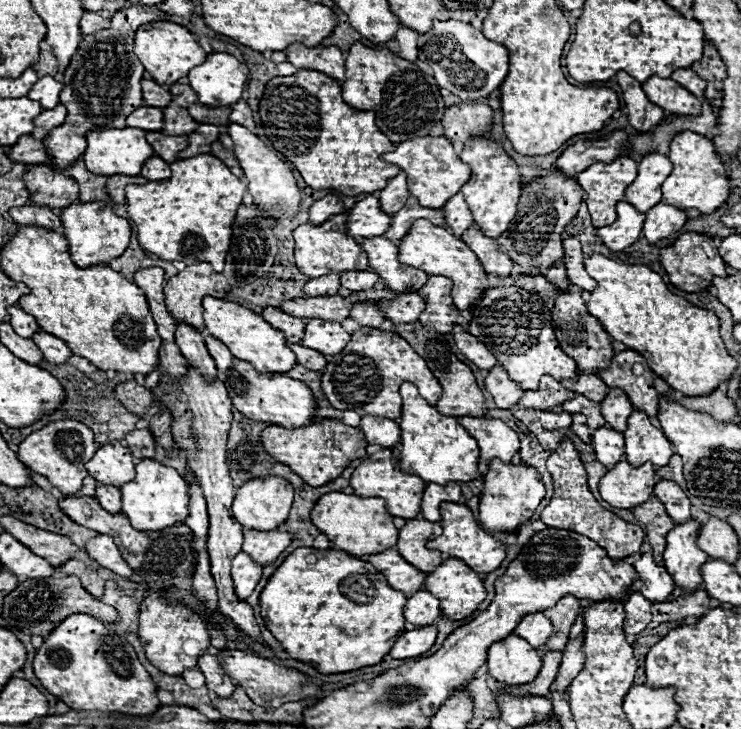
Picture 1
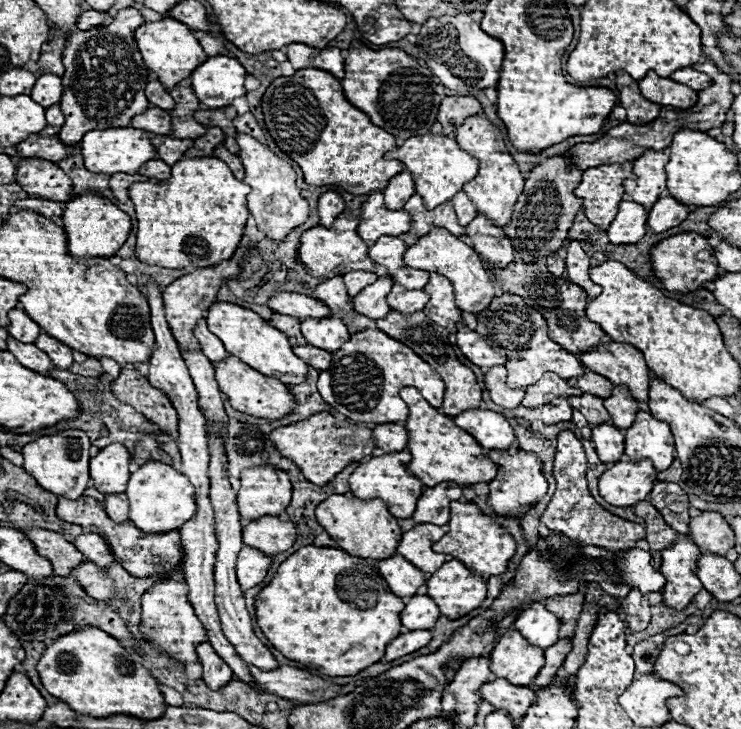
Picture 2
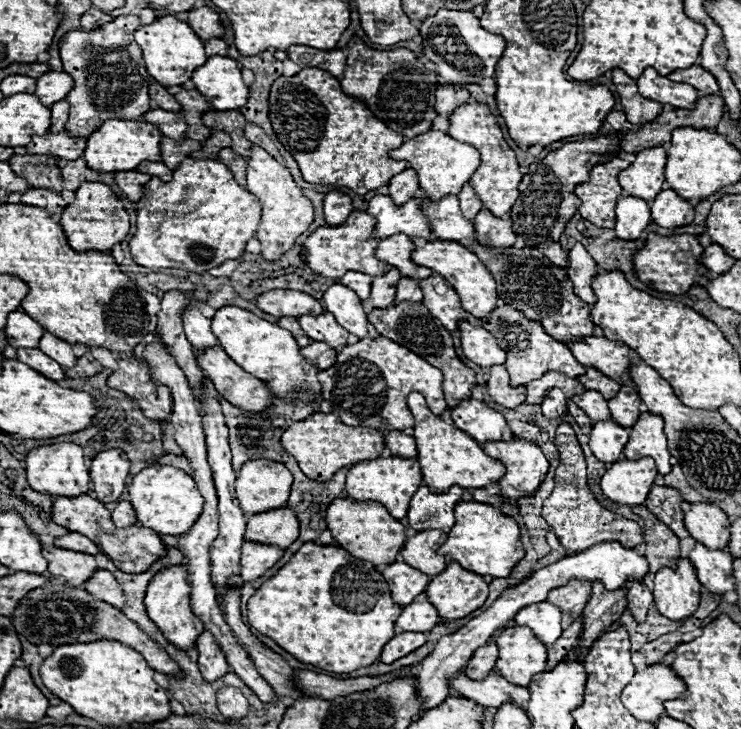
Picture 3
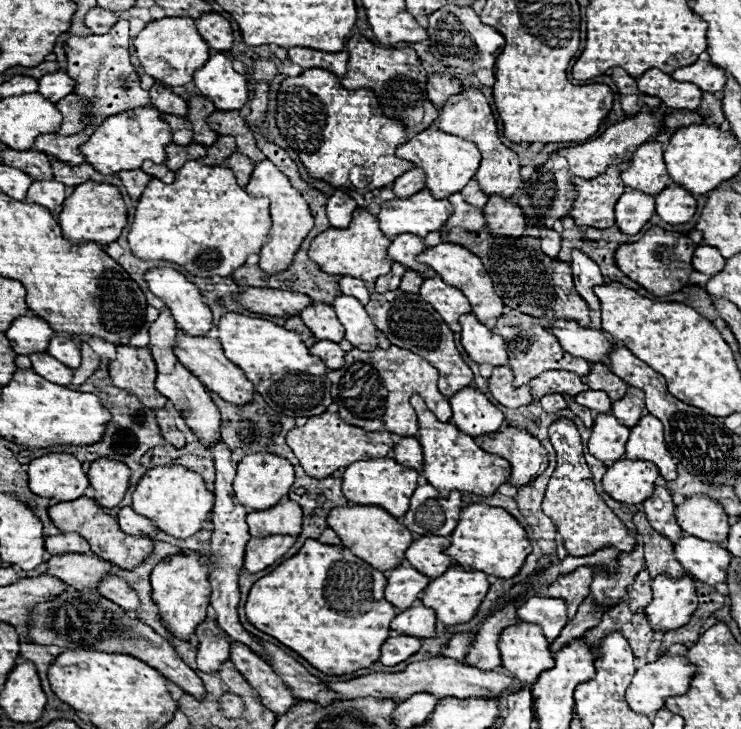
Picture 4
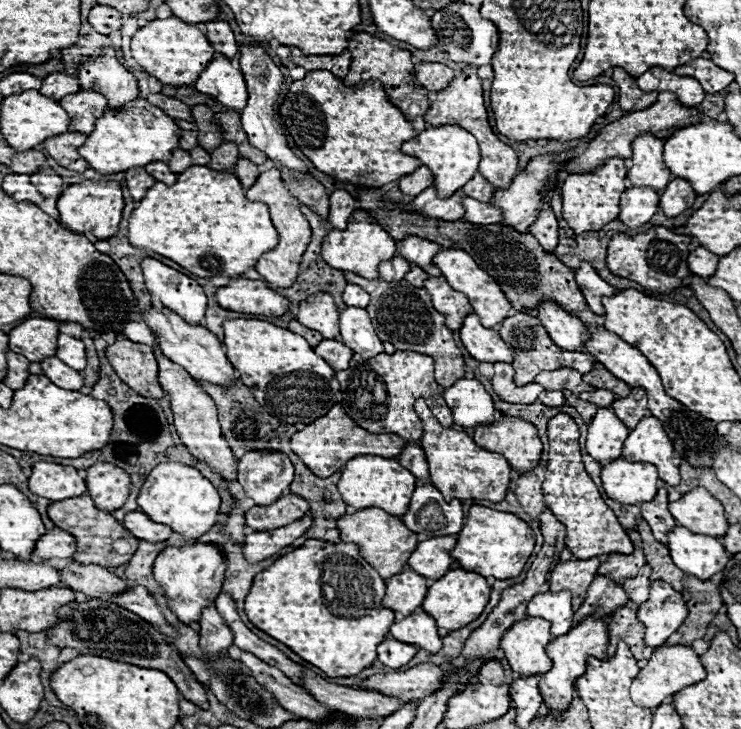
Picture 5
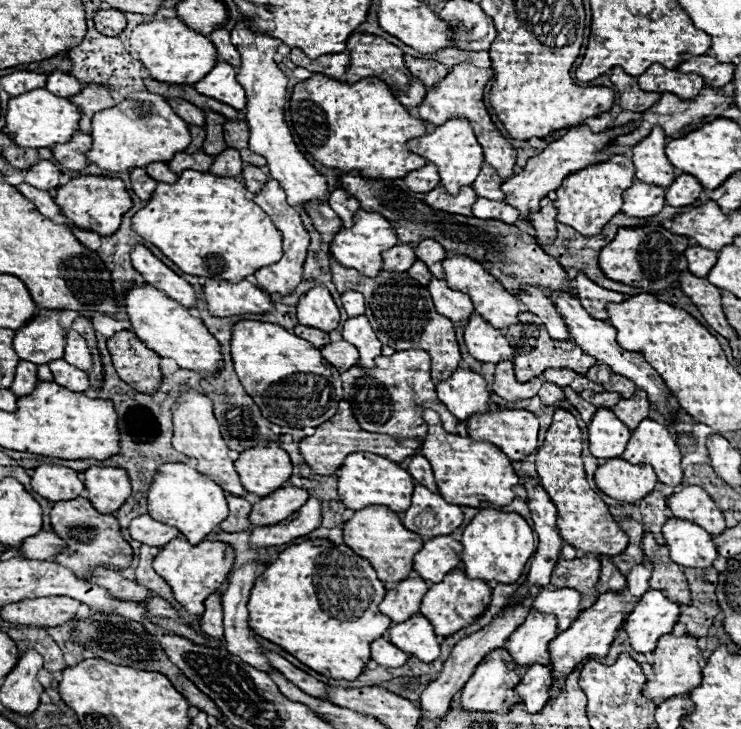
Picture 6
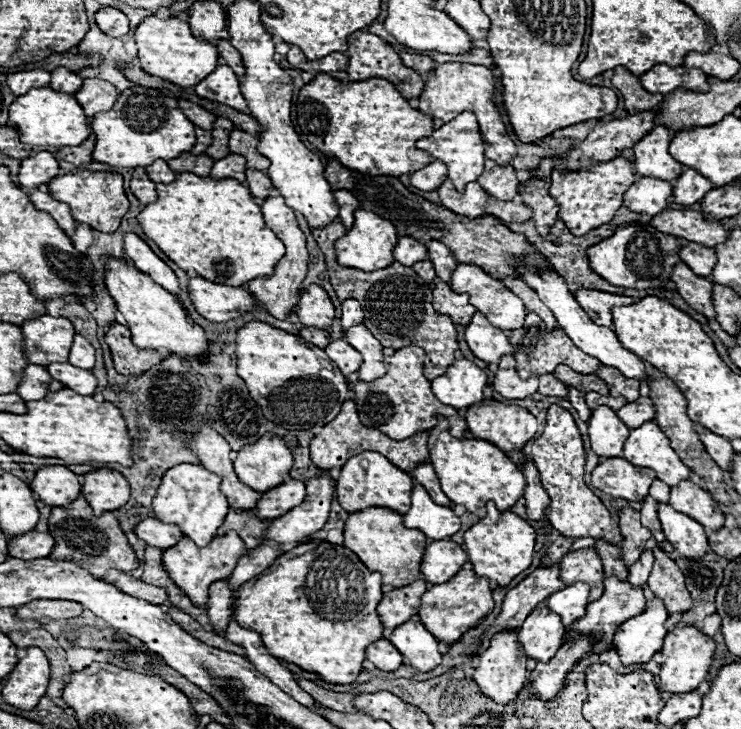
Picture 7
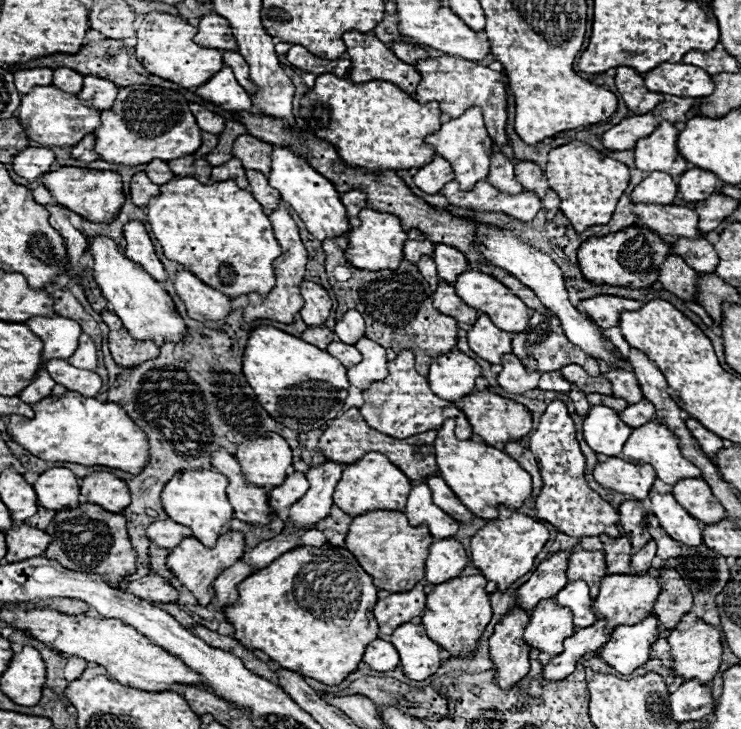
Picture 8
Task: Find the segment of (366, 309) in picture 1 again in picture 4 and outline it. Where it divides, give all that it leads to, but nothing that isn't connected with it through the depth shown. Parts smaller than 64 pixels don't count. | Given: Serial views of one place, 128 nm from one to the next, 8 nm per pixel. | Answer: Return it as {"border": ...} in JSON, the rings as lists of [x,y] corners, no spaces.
{"border":[[[392,262],[390,274],[384,274],[382,278],[376,280],[376,292],[386,292],[386,290],[396,290],[400,286],[402,274],[406,272],[404,266],[398,266],[398,262]]]}

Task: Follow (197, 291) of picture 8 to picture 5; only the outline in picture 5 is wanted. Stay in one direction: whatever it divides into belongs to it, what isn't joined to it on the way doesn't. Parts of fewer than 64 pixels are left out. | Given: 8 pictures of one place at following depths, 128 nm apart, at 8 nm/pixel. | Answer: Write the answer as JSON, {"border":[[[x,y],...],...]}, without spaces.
{"border":[[[246,278],[230,280],[226,286],[218,288],[216,302],[224,310],[262,316],[282,316],[290,306],[290,300],[266,288],[264,282]]]}

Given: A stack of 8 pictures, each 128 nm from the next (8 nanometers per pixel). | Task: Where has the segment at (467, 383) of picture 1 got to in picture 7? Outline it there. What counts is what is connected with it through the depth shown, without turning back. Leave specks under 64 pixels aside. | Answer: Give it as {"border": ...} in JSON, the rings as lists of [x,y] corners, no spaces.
{"border":[[[334,222],[322,230],[312,232],[320,250],[326,256],[326,268],[330,274],[330,282],[344,302],[346,298],[354,298],[360,302],[364,310],[364,326],[382,342],[382,346],[390,346],[394,350],[404,346],[418,346],[424,348],[426,354],[448,354],[448,356],[428,356],[428,364],[424,376],[434,380],[446,372],[446,368],[454,362],[454,352],[458,350],[456,328],[448,316],[442,316],[432,310],[432,288],[414,274],[410,266],[398,266],[394,262],[390,268],[366,274],[362,270],[350,270],[346,266],[338,266],[334,254],[334,242],[346,234],[346,228],[340,222]]]}

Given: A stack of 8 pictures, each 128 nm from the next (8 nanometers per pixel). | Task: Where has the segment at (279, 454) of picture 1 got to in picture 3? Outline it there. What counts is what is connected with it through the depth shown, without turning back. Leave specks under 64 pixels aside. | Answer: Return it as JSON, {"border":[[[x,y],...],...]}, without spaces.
{"border":[[[316,412],[316,414],[310,414],[306,420],[294,422],[282,434],[282,446],[286,452],[290,452],[296,458],[302,472],[310,480],[326,482],[344,466],[352,466],[352,464],[358,464],[362,460],[380,458],[384,448],[386,448],[386,442],[384,442],[384,434],[378,430],[346,426],[334,414]]]}

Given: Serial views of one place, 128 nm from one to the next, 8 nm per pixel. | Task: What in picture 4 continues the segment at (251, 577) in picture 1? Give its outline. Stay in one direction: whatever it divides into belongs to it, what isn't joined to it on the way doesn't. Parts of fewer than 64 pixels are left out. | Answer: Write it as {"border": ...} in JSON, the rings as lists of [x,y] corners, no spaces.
{"border":[[[278,534],[278,538],[250,538],[244,554],[244,568],[250,572],[260,572],[272,562],[276,562],[288,548],[296,542],[296,538],[286,538]]]}

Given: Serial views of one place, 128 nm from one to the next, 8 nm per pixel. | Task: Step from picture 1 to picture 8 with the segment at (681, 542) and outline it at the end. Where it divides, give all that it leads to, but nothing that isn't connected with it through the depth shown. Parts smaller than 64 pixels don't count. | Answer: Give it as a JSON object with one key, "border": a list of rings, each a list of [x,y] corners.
{"border":[[[648,616],[634,626],[618,626],[606,646],[598,652],[598,658],[620,674],[632,674],[648,660],[650,644],[656,634],[658,620],[654,616]]]}

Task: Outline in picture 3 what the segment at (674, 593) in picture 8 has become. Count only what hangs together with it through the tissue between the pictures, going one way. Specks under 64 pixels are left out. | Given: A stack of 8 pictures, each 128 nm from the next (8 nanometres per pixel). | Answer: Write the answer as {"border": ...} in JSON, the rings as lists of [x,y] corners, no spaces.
{"border":[[[634,506],[634,514],[644,520],[644,544],[650,572],[656,574],[660,568],[674,568],[680,558],[678,538],[670,528],[666,528],[654,514],[646,510],[646,506]]]}

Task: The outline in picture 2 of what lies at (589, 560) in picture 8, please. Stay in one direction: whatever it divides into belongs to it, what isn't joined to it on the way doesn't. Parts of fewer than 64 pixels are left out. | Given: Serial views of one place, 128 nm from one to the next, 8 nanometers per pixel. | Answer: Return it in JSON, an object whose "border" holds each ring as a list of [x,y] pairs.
{"border":[[[578,590],[578,594],[566,594],[562,598],[546,598],[544,606],[560,618],[560,638],[566,638],[574,632],[576,620],[582,612],[582,602],[584,602],[582,590]]]}

